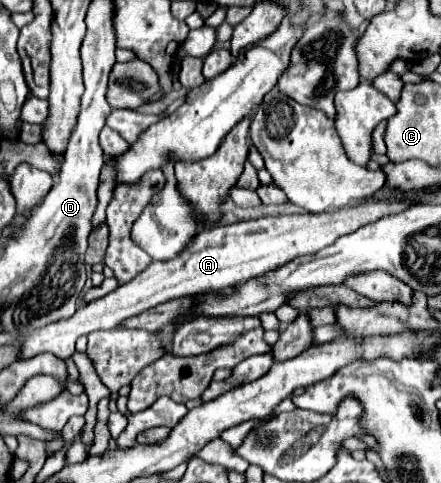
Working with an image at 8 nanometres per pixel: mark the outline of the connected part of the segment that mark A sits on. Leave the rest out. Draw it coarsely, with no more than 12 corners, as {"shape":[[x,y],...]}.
{"shape":[[396,199],[202,229],[176,259],[18,339],[70,359],[80,335],[314,255]]}

